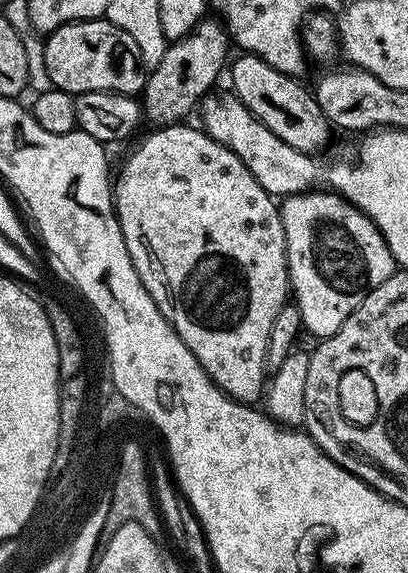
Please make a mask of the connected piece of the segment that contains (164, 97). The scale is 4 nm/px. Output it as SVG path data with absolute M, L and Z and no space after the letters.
M206 17L182 38L170 41L163 52L163 60L159 60L155 69L148 71L143 91L143 114L148 121L150 118L154 122L154 127L172 126L188 119L185 117L200 107L201 99L210 93L217 77L220 74L222 77L230 57L231 39L224 25L213 18Z

